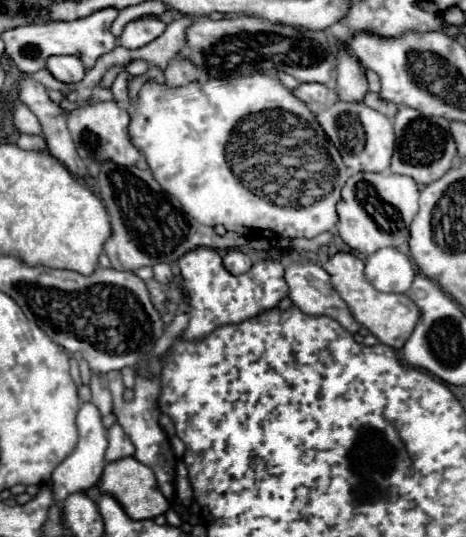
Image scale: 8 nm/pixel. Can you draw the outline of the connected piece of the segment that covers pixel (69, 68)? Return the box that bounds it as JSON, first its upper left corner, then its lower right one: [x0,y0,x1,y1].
[47,56,85,82]

